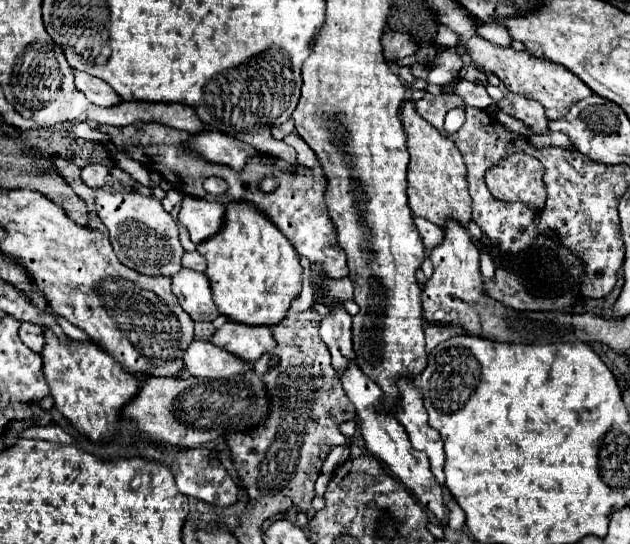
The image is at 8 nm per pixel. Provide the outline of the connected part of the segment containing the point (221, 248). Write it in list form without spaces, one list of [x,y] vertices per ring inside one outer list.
[[[227,204],[225,226],[217,236],[197,244],[197,252],[207,260],[205,276],[211,282],[213,302],[221,316],[247,326],[277,326],[301,292],[299,256],[287,238],[249,204]]]

